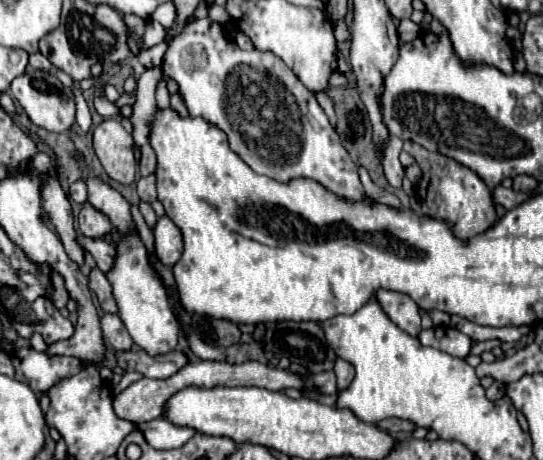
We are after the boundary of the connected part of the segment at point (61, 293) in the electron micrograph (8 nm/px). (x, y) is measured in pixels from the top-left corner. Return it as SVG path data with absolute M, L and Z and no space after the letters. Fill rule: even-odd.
M52 273L52 285L54 285L52 303L54 303L58 309L66 307L66 303L70 301L70 295L68 295L68 291L66 291L66 287L64 287L64 279L62 279L58 273Z

